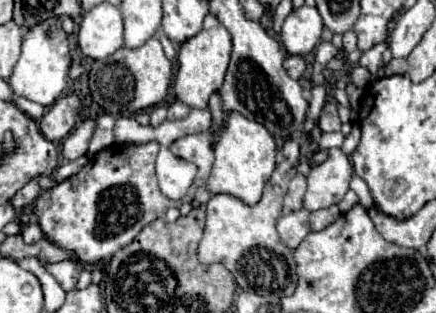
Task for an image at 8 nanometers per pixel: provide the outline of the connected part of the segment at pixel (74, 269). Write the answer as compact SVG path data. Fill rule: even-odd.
M58 261L58 263L44 263L44 269L62 285L64 291L72 291L78 279L78 265L74 261Z

